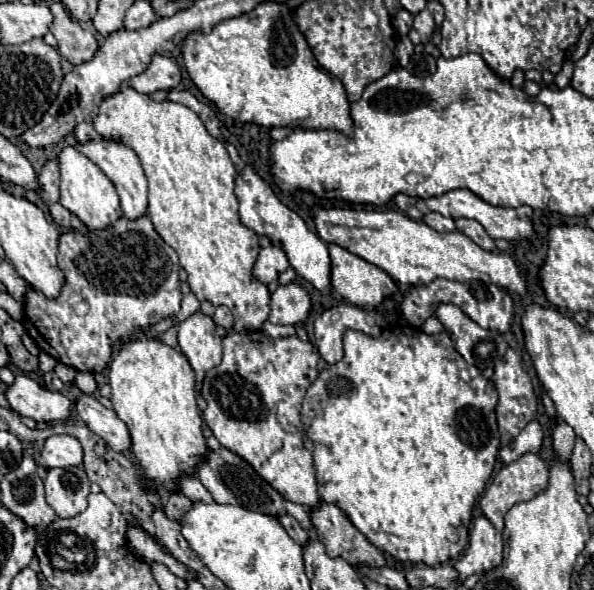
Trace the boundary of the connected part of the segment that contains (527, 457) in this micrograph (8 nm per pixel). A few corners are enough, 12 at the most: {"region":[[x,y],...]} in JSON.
{"region":[[535,453],[505,465],[479,507],[503,531],[503,515],[547,487]]}

